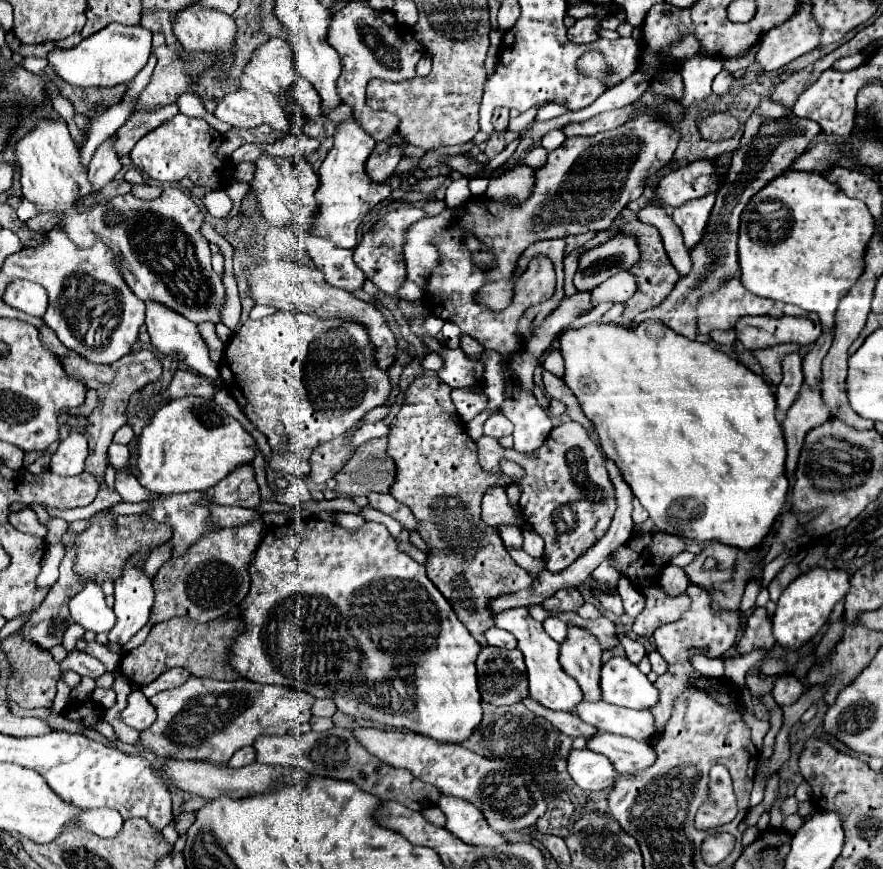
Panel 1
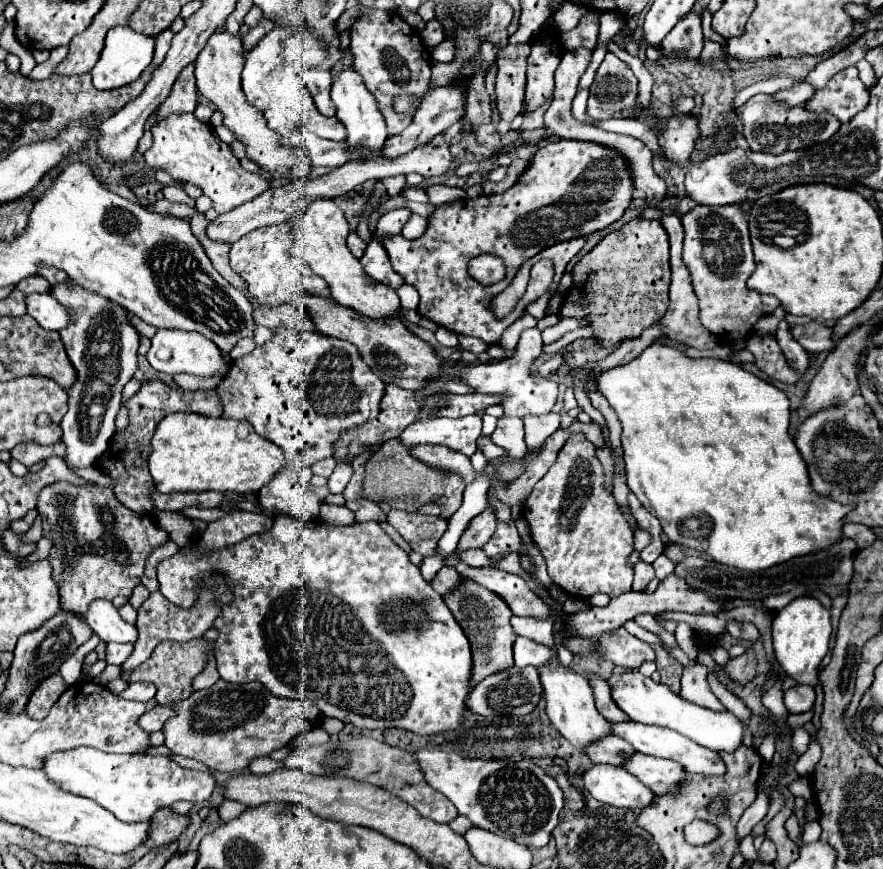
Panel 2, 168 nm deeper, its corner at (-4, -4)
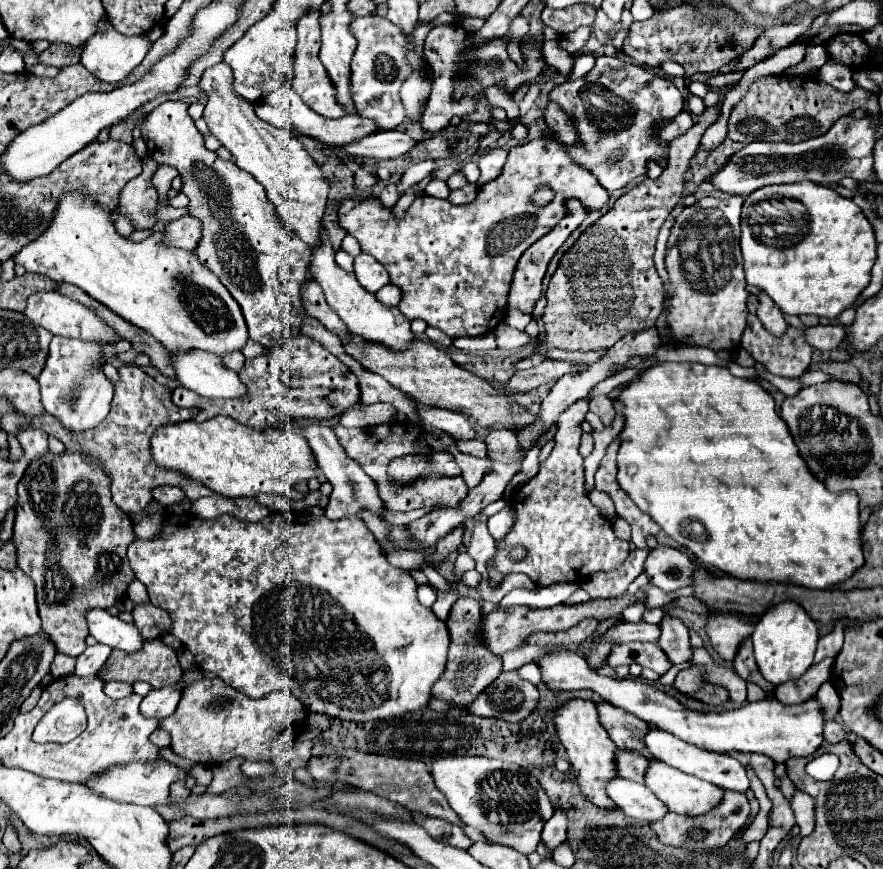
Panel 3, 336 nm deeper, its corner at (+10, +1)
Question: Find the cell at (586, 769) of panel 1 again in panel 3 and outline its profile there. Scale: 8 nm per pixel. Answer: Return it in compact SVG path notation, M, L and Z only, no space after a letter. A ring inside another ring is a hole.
M617 778L607 784L607 794L627 816L645 824L657 822L669 812L667 806L645 784Z

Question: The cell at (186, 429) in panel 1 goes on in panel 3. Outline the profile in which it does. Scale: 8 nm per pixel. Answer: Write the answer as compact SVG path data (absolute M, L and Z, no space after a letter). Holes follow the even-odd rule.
M217 416L201 424L187 420L161 426L153 434L151 452L157 464L179 470L227 498L247 498L259 492L287 494L293 486L317 476L317 462L303 436L287 428L253 430L227 416Z

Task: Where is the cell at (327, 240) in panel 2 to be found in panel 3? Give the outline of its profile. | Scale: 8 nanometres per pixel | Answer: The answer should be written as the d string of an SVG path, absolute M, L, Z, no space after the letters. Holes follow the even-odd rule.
M323 230L323 242L319 244L319 248L313 250L313 278L315 282L323 288L327 304L339 314L339 318L347 324L349 332L361 336L363 340L369 340L373 344L383 344L385 348L393 350L393 352L403 352L409 348L409 344L413 342L415 334L409 328L409 320L395 308L395 306L385 306L381 304L375 294L365 292L359 284L355 274L347 274L345 270L341 270L333 258L333 248L327 240L327 230Z

